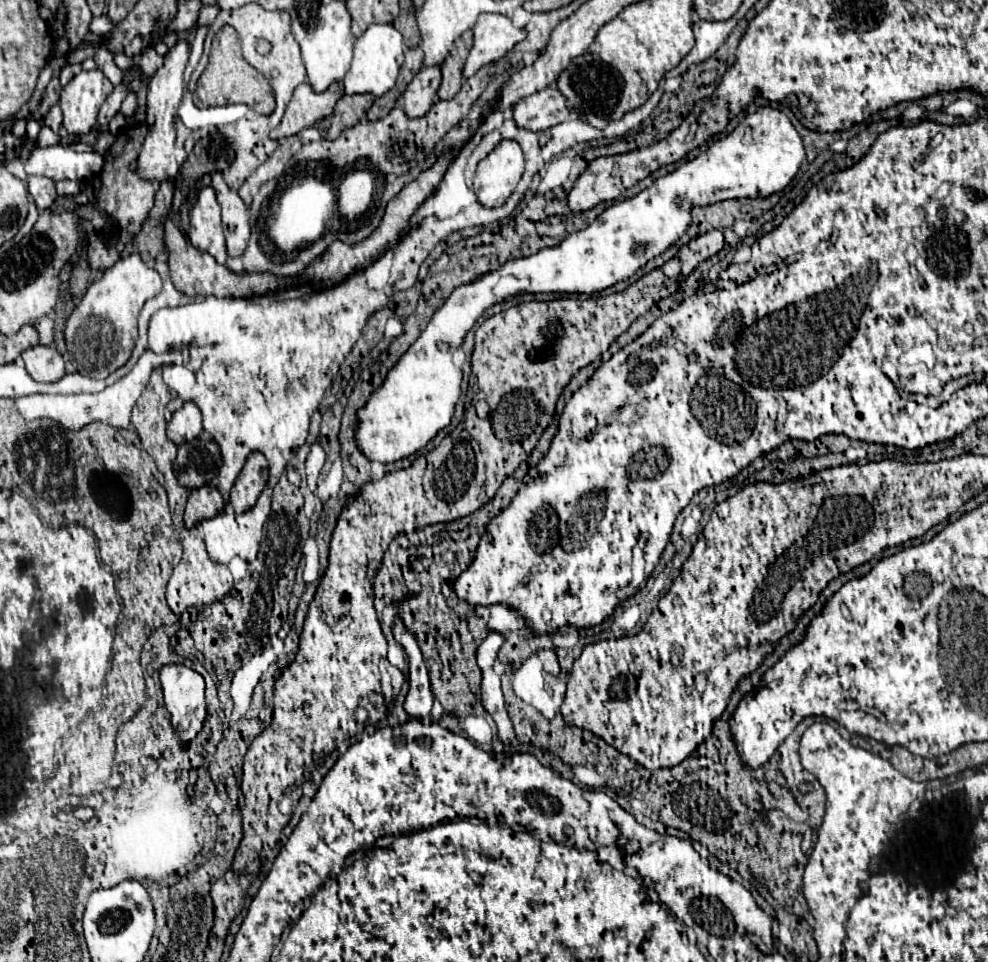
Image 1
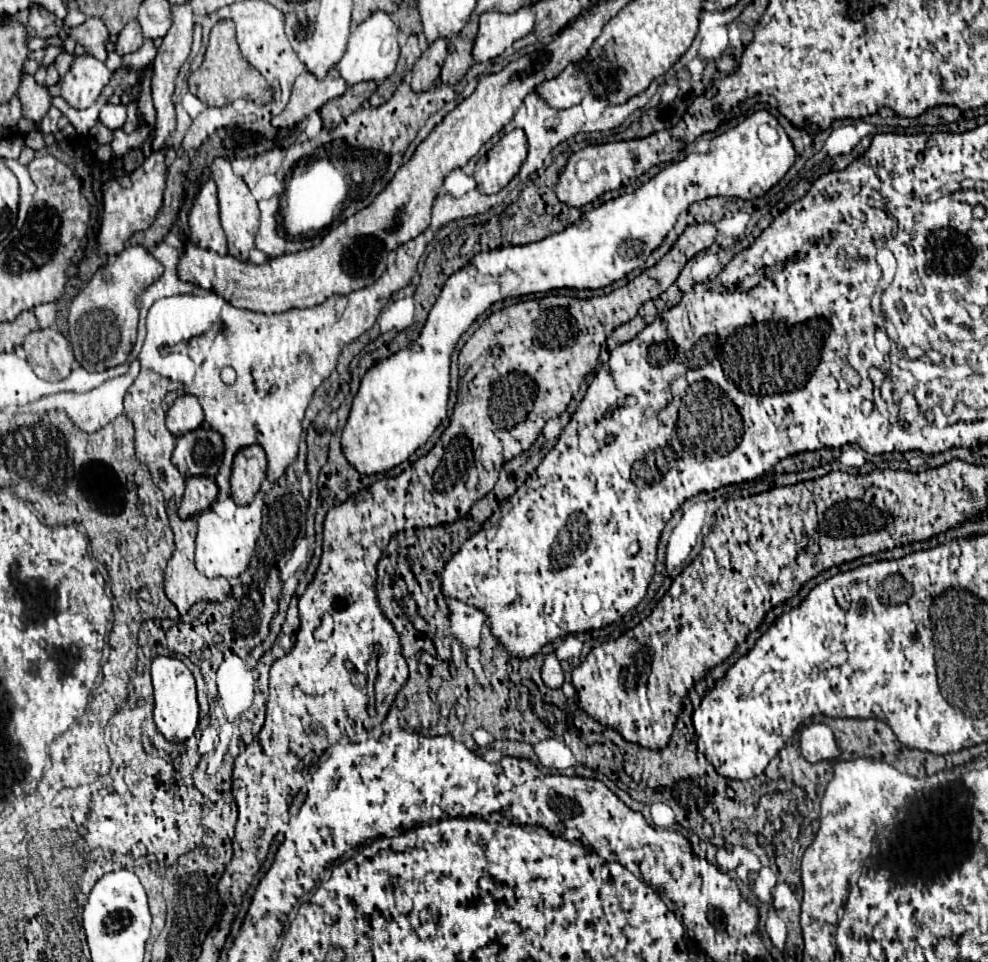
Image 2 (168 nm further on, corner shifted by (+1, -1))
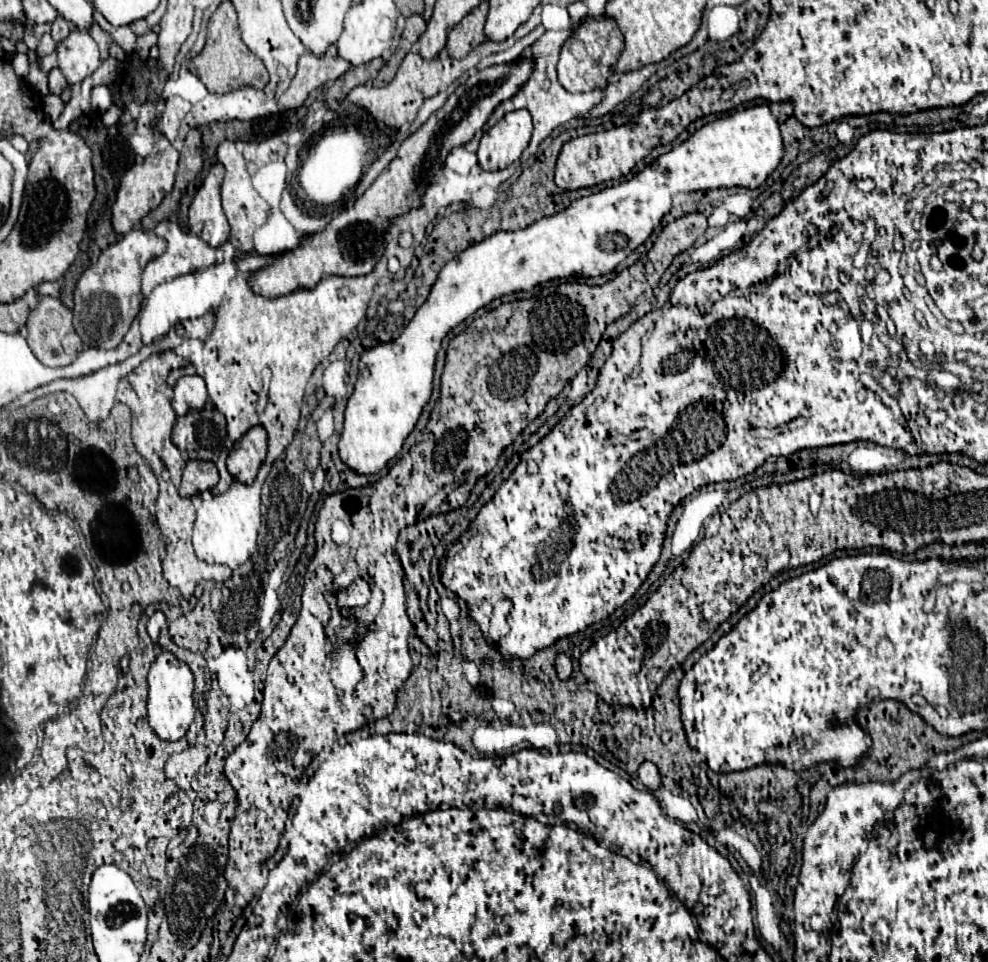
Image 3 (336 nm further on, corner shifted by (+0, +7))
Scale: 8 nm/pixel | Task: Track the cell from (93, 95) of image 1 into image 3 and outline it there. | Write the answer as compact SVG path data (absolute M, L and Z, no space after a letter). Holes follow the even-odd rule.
M71 30L71 34L57 44L57 58L59 70L71 86L83 82L101 64L99 48L85 30Z

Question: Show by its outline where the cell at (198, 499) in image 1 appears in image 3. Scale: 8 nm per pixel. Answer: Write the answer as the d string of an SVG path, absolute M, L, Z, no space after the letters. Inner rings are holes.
M189 460L183 470L183 482L179 486L181 496L195 496L205 490L211 490L219 480L219 472L213 462L207 460Z

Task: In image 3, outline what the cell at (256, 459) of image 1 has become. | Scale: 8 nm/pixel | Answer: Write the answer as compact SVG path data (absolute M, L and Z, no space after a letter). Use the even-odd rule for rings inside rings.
M253 426L241 436L235 448L229 452L227 470L243 484L251 484L259 466L267 456L267 432L263 426Z

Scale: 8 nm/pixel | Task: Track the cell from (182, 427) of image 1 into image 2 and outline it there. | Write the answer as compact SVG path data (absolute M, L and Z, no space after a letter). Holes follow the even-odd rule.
M180 396L172 404L172 408L166 414L166 426L174 436L182 436L186 432L192 432L194 428L200 428L204 420L204 412L200 408L200 402L196 396Z

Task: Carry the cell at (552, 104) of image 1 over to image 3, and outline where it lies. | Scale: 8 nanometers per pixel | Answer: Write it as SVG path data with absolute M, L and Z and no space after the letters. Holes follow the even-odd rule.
M587 16L577 28L573 28L571 36L561 48L557 64L561 86L569 92L589 92L593 88L605 88L607 78L611 76L611 60L617 62L623 48L623 34L615 20L611 20L611 16Z

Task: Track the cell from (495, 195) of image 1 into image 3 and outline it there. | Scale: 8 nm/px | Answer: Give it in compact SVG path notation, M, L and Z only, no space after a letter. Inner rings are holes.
M515 110L505 114L495 126L491 126L479 144L477 156L483 170L503 170L527 148L531 140L531 114L529 110Z

